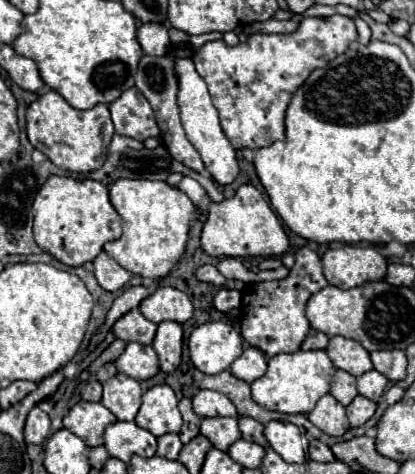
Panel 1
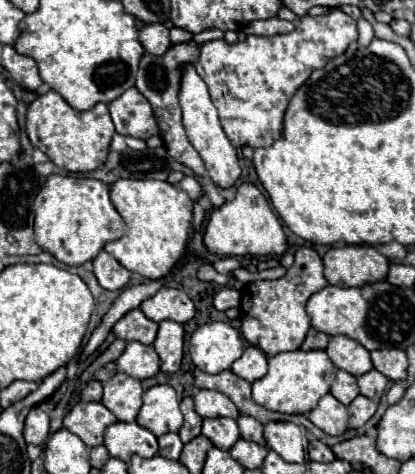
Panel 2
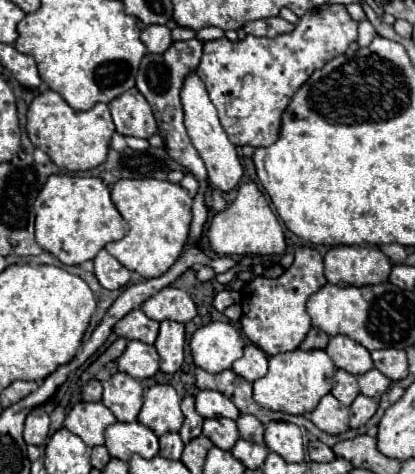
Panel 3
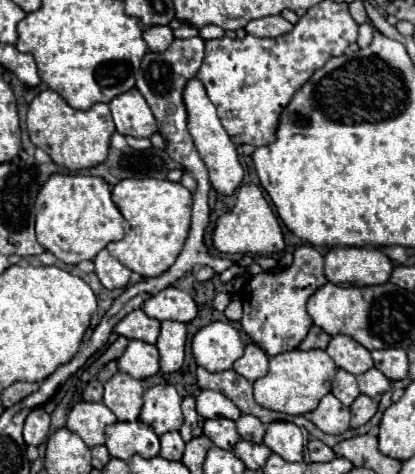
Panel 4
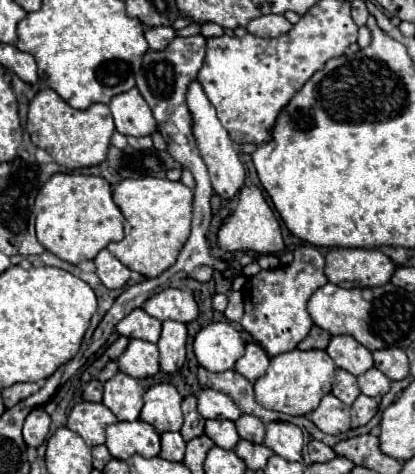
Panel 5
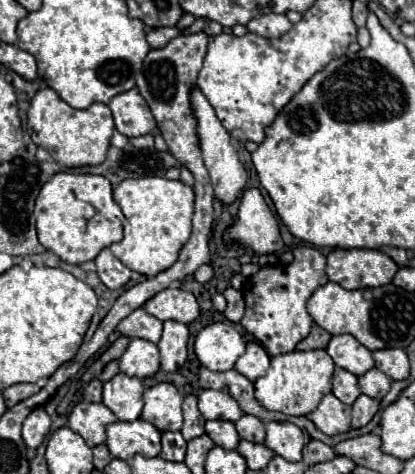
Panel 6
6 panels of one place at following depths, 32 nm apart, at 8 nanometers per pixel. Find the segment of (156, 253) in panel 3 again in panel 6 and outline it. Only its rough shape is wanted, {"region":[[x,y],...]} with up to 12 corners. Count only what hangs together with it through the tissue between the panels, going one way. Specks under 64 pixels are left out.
{"region":[[162,176],[116,186],[132,232],[110,246],[146,276],[192,234],[192,186]]}

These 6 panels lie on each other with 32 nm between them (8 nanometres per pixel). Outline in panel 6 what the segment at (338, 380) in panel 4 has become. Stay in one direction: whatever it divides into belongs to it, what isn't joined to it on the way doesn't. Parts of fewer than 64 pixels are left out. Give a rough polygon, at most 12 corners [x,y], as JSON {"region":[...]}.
{"region":[[336,368],[332,394],[354,404],[362,392],[354,374]]}

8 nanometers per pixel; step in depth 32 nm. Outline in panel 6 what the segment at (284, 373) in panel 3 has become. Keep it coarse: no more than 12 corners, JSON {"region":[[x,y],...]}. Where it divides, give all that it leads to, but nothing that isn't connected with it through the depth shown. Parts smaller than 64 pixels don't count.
{"region":[[326,350],[272,358],[256,380],[268,410],[306,416],[332,392]]}

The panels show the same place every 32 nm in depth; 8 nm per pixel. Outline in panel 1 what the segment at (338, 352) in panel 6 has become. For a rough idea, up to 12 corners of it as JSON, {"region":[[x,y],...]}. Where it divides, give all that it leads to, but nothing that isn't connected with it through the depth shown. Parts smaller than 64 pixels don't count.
{"region":[[332,336],[326,354],[352,376],[372,370],[370,352],[356,340]]}

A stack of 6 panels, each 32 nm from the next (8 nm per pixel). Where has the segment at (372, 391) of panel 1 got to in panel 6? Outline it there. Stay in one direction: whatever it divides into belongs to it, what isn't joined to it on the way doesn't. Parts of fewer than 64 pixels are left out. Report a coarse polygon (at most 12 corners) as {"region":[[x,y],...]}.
{"region":[[378,368],[358,376],[362,394],[382,398],[390,380]]}

